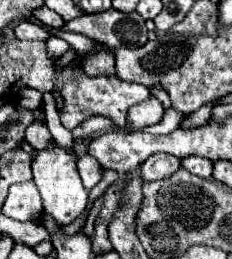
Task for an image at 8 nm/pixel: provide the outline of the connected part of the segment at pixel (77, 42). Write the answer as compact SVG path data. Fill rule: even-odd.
M55 30L53 31L53 36L67 41L67 43L69 43L78 54L93 53L95 49L100 48L99 45L95 45L95 43L92 46L91 39L78 33Z

